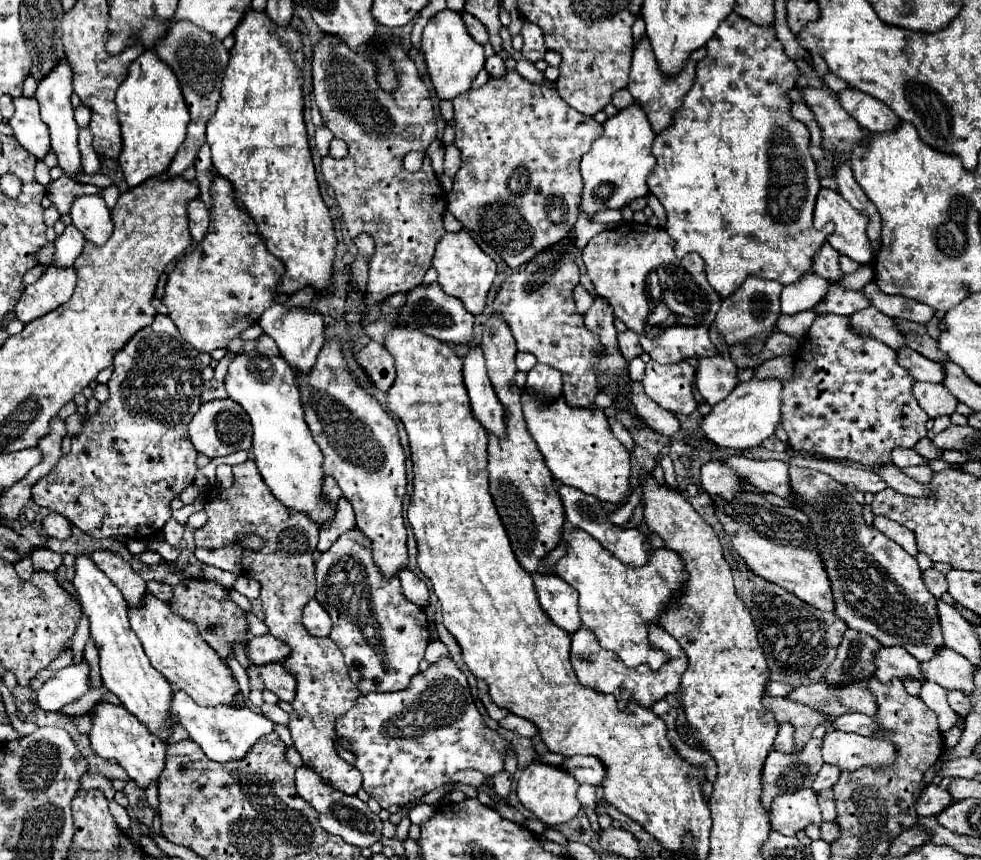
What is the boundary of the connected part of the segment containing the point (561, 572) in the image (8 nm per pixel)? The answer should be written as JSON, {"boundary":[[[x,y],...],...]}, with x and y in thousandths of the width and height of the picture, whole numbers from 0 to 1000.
{"boundary":[[[581,615],[573,622],[577,645],[565,657],[565,666],[581,678],[591,690],[591,717],[593,727],[608,736],[614,755],[626,757],[638,776],[650,776],[654,771],[671,778],[679,762],[665,755],[661,748],[661,724],[669,724],[671,715],[679,706],[681,697],[693,685],[697,676],[697,655],[683,638],[665,638],[665,652],[652,662],[644,662],[634,652],[628,652],[603,622]]]}

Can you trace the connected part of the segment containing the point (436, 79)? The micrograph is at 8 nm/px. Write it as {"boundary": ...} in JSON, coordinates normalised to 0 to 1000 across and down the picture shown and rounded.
{"boundary":[[[453,10],[438,20],[430,38],[430,62],[449,115],[463,115],[469,108],[477,106],[485,87],[493,80],[495,71],[491,55],[485,48],[481,48],[481,43],[477,43],[471,15],[463,15],[461,10]]]}

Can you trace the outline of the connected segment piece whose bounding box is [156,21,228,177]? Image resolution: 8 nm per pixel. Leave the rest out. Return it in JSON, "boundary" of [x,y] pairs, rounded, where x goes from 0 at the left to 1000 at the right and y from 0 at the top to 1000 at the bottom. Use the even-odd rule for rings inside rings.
{"boundary":[[[183,24],[175,29],[165,45],[159,48],[159,62],[165,71],[169,71],[177,80],[196,138],[192,145],[192,159],[183,169],[179,183],[175,185],[169,199],[169,206],[183,206],[192,194],[196,194],[204,171],[210,166],[210,143],[216,136],[216,131],[220,131],[220,122],[224,115],[224,99],[226,99],[228,80],[232,76],[232,59],[228,57],[226,48],[214,43],[208,34],[202,34],[192,24]]]}

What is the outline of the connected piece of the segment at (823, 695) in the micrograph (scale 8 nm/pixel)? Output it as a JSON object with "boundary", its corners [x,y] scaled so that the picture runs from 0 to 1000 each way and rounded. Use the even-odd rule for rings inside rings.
{"boundary":[[[836,792],[824,799],[809,801],[807,806],[803,806],[803,810],[807,810],[807,815],[811,817],[836,824],[838,829],[844,829],[844,834],[854,834],[860,829],[881,829],[881,831],[893,829],[893,815],[879,794],[860,797],[860,801],[844,801],[844,797]]]}

